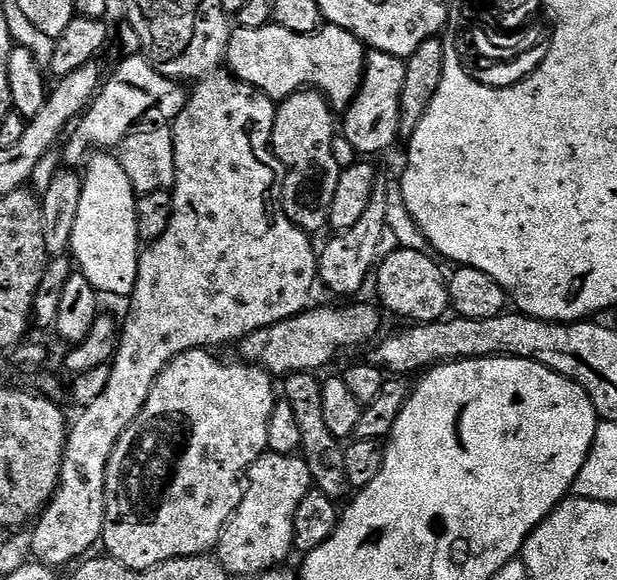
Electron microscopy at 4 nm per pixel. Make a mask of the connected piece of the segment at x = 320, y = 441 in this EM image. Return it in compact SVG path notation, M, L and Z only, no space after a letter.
M296 371L293 375L285 376L284 397L296 413L296 422L300 425L300 437L302 438L301 454L309 467L313 484L326 496L340 499L340 496L346 491L349 492L350 489L344 462L346 450L345 446L335 439L332 433L328 433L328 424L324 421L323 380L318 378L317 374L308 371Z

